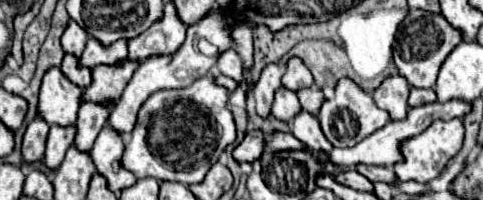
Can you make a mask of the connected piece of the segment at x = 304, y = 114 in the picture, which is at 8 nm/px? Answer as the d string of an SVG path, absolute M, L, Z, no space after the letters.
M301 110L295 118L293 118L293 124L291 124L291 132L297 140L301 140L307 148L313 148L313 150L325 150L325 152L331 152L333 146L331 142L325 138L321 126L319 126L319 118L307 110Z

